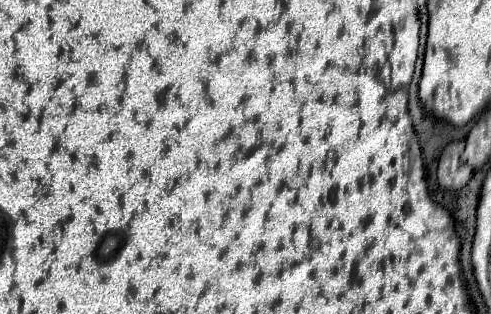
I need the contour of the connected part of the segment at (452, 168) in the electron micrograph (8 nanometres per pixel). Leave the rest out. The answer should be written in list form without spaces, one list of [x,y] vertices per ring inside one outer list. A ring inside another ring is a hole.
[[[453,141],[443,149],[439,157],[437,179],[439,179],[439,187],[445,191],[463,189],[473,175],[473,169],[469,165],[463,165],[459,159],[459,155],[463,153],[463,147],[465,147],[463,141]]]

